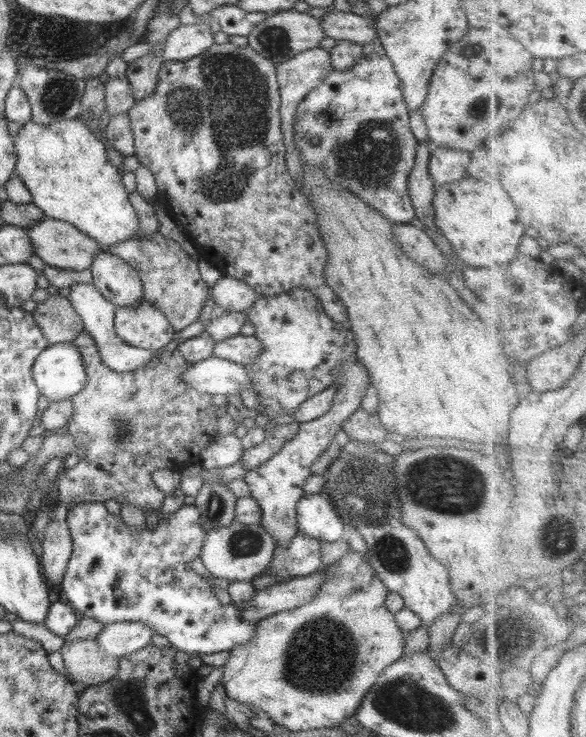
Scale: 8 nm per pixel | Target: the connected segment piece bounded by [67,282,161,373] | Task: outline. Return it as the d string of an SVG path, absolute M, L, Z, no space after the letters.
M78 283L70 287L70 294L67 296L70 304L74 306L76 312L81 316L83 328L96 341L96 347L102 355L102 363L115 373L132 372L148 364L161 350L153 351L126 344L124 340L116 334L113 320L117 306L112 304L97 288L94 283Z

